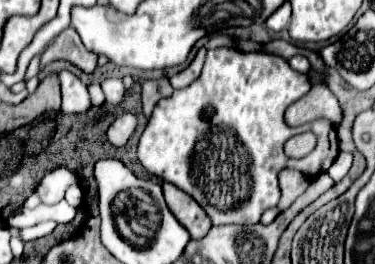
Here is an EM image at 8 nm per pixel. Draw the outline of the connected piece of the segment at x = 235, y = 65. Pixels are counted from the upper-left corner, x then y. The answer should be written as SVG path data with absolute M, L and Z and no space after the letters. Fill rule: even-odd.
M230 48L208 50L206 64L200 80L190 84L182 92L174 92L170 98L164 98L156 104L152 118L138 144L138 160L142 166L160 178L170 182L190 194L210 216L212 224L238 224L238 226L256 226L264 210L274 208L280 200L278 194L278 172L292 168L302 172L308 180L328 172L328 168L338 158L338 134L330 122L316 120L298 128L292 128L284 120L286 108L306 96L310 90L310 80L306 74L300 74L288 66L288 62L276 54L268 52L240 52ZM300 132L314 132L318 138L316 150L300 160L286 158L282 146L288 138Z

